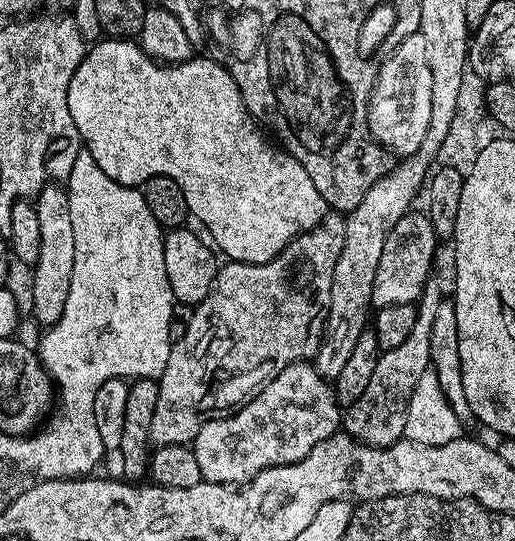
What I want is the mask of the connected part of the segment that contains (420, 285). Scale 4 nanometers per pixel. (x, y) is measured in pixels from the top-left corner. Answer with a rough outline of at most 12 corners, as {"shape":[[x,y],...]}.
{"shape":[[408,211],[381,247],[376,310],[415,305],[432,276],[430,216]]}

